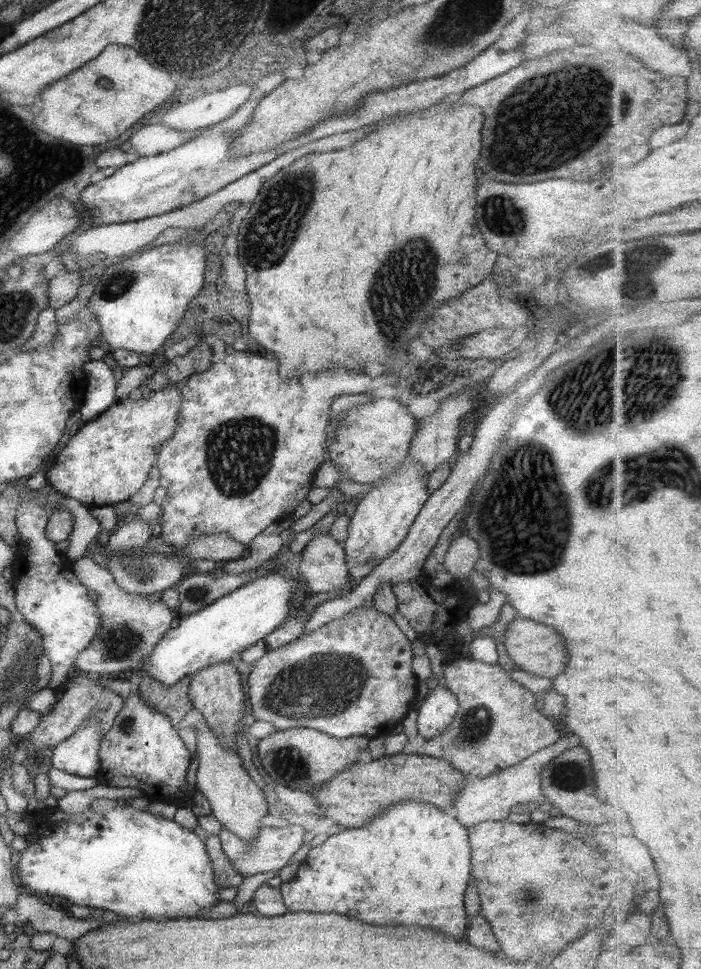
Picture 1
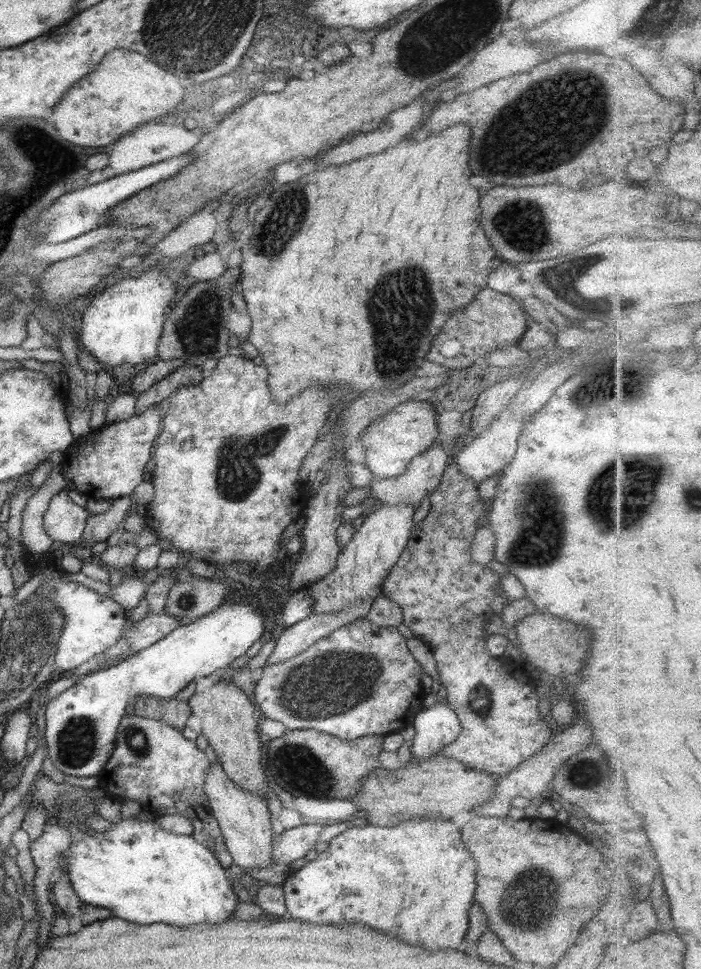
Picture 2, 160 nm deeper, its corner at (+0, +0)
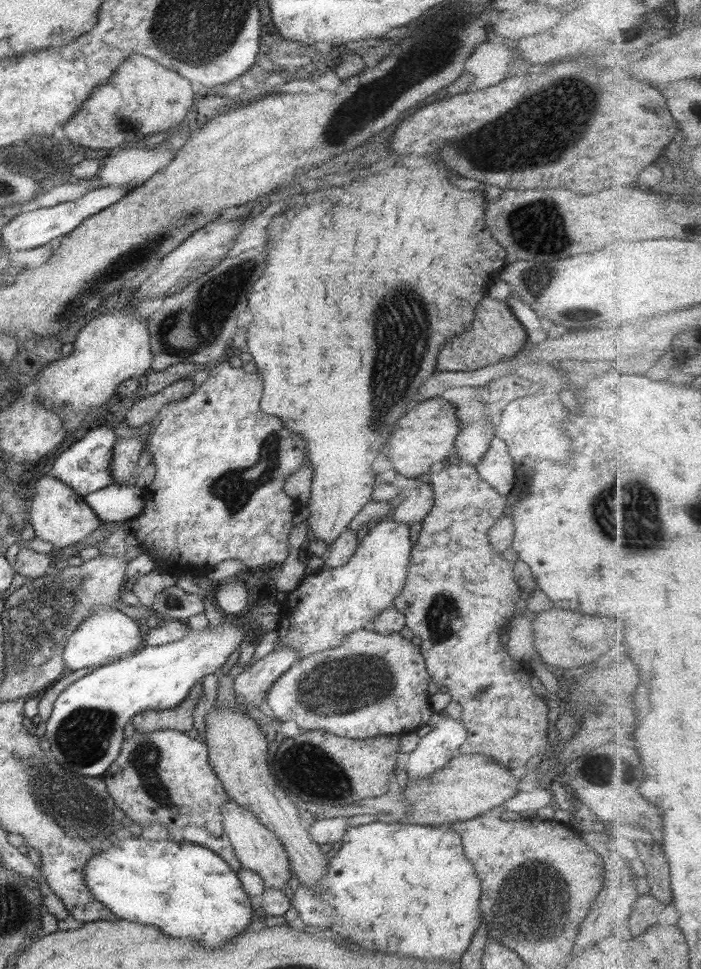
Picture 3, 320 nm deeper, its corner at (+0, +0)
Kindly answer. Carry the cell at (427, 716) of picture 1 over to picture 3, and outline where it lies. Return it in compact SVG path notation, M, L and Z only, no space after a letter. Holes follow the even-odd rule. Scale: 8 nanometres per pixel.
M432 713L426 725L428 733L420 737L407 763L403 764L408 780L419 780L443 768L459 754L459 747L468 736L460 721L446 714Z

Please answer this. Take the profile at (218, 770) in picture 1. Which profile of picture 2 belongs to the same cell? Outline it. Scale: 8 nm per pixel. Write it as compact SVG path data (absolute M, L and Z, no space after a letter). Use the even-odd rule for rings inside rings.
M213 758L211 767L206 770L203 790L208 798L210 813L220 828L224 845L232 858L232 864L240 869L267 868L272 863L273 831L269 824L269 812L265 799L245 792L225 776L217 758Z

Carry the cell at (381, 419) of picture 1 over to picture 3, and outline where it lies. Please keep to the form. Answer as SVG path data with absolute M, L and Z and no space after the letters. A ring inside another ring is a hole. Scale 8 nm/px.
M439 397L418 401L413 408L408 409L394 425L384 450L393 471L397 473L398 481L417 480L421 476L429 475L431 464L439 460L446 461L462 427L453 405Z

